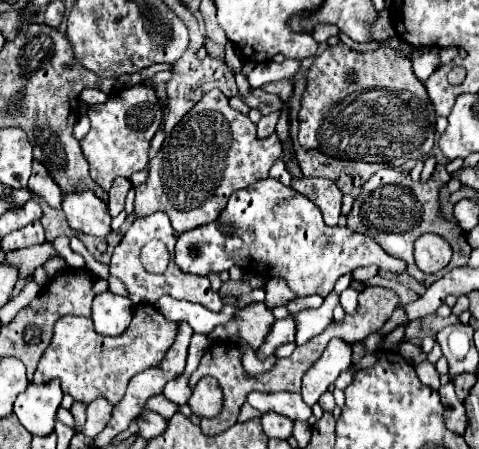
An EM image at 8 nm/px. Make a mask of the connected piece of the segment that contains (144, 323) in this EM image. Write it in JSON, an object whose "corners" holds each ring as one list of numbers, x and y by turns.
{"corners":[[140,304,126,332,120,336,100,336,92,328,92,320,84,316,64,316,53,328,52,344,38,362,34,382,58,378,62,392,70,394,74,402,90,404,96,398,106,398,110,404,122,400,132,376,154,368,162,362,166,350,176,336,176,322,168,322,156,306]]}

